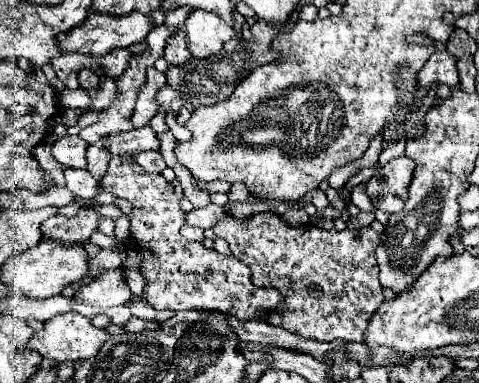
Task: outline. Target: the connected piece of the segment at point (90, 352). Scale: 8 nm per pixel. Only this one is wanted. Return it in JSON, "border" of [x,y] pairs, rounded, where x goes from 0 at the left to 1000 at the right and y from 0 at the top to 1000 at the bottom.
{"border":[[[138,815],[138,820],[125,820],[109,836],[100,836],[92,846],[92,862],[71,872],[67,888],[58,893],[58,909],[63,914],[75,914],[79,924],[88,924],[96,940],[109,940],[109,945],[159,945],[159,940],[171,940],[171,935],[192,935],[200,930],[200,919],[213,909],[213,898],[225,888],[225,867],[221,862],[209,862],[209,856],[196,856],[192,841],[159,815]]]}

